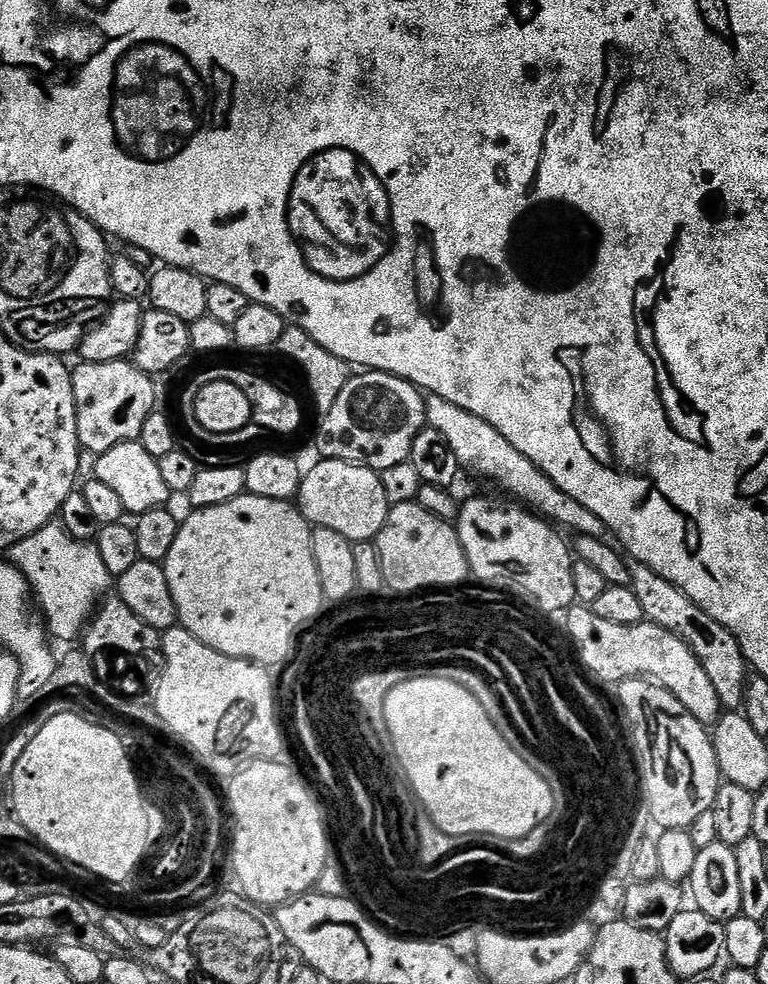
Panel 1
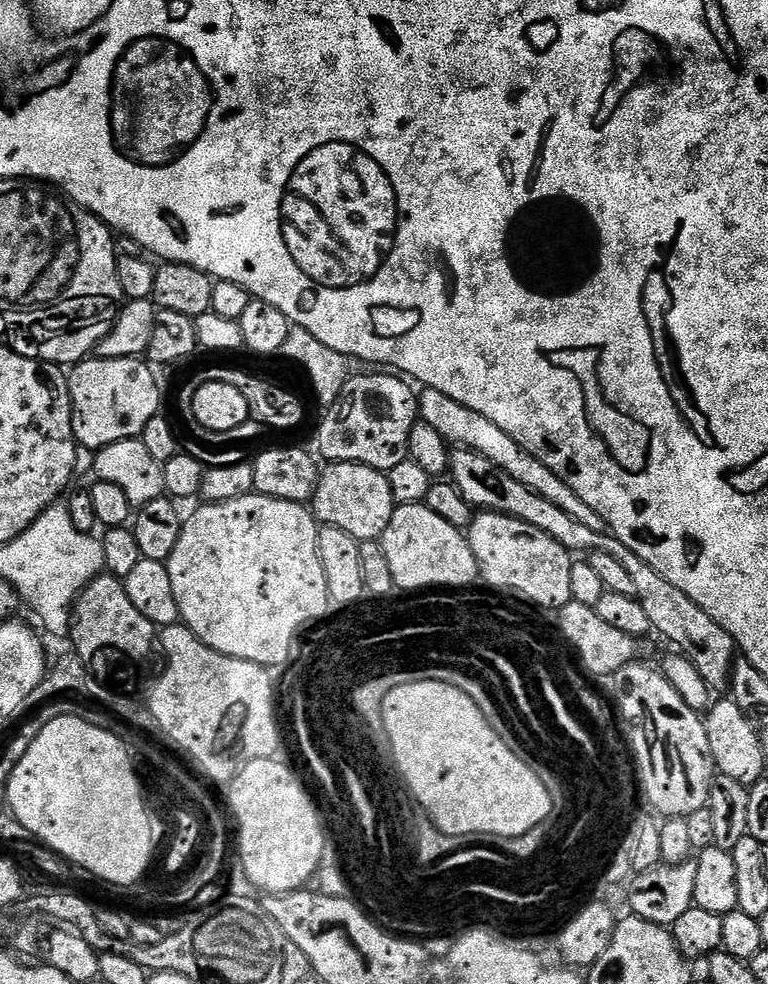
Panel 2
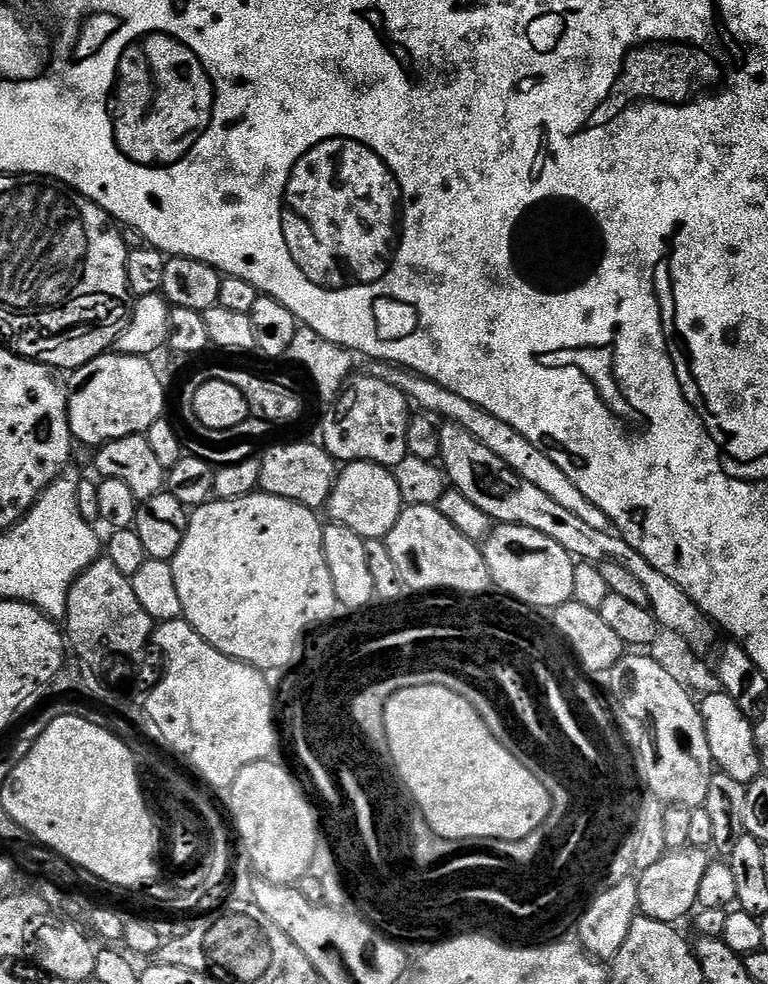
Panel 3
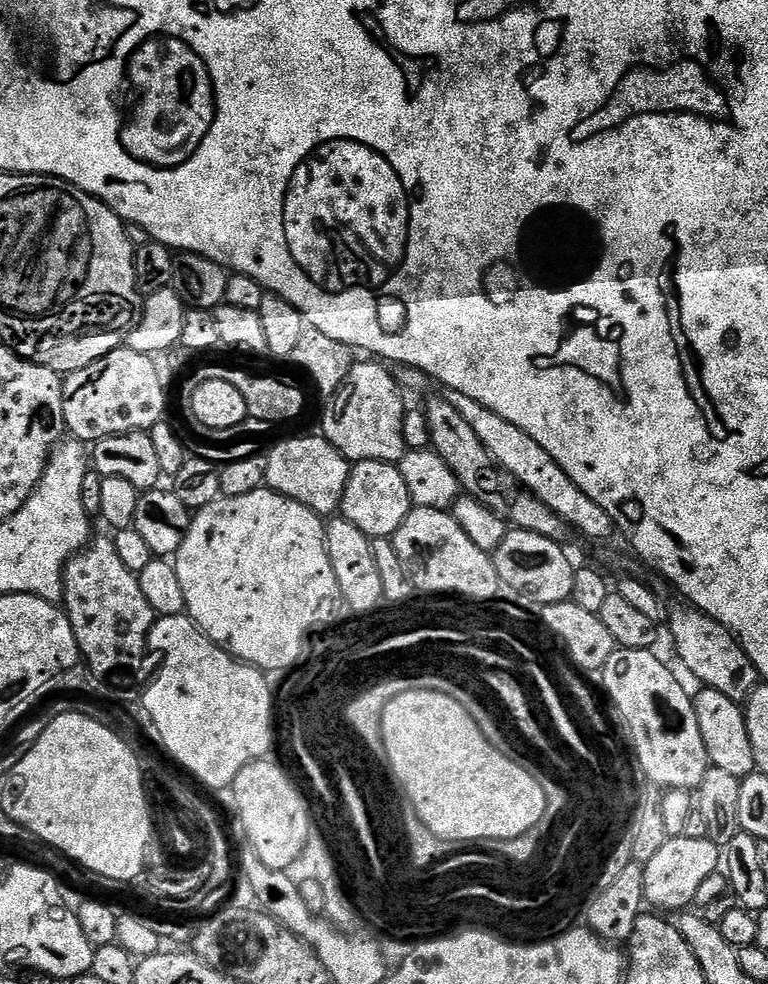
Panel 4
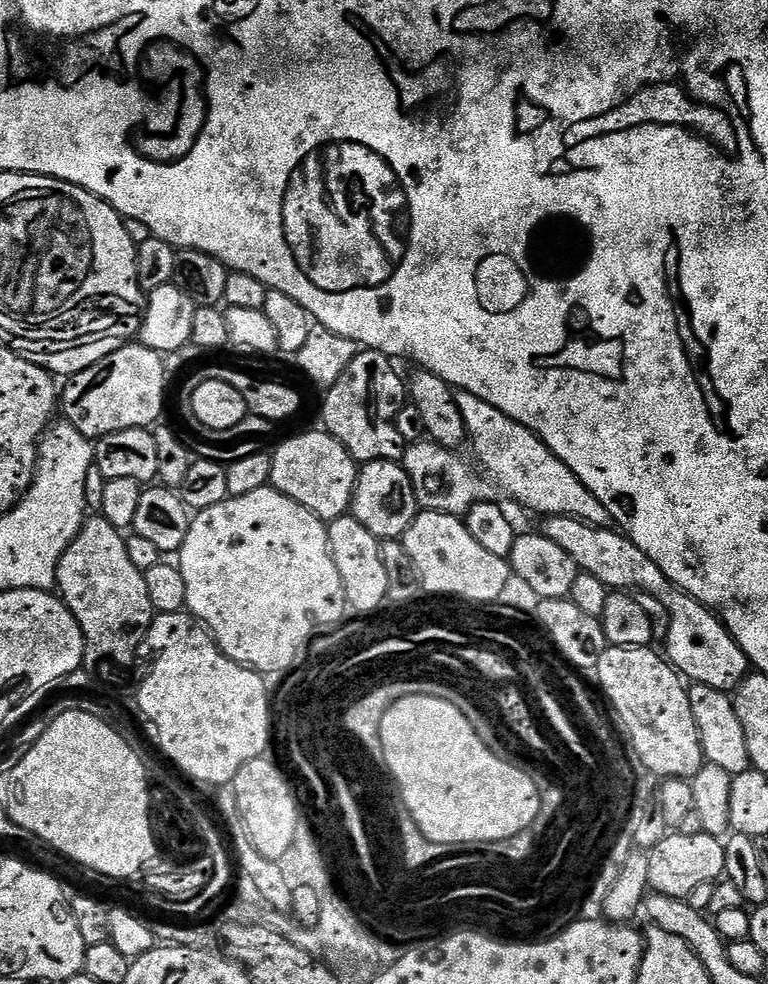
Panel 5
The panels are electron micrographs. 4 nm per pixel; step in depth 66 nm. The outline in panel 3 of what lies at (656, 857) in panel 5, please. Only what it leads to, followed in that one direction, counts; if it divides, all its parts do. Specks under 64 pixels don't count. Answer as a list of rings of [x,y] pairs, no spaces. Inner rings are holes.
[[[674,848],[666,851],[654,866],[639,873],[635,877],[638,886],[639,915],[649,916],[658,922],[666,922],[673,926],[679,925],[679,920],[697,907],[698,886],[702,883],[702,877],[710,863],[708,855],[710,852],[707,848]]]

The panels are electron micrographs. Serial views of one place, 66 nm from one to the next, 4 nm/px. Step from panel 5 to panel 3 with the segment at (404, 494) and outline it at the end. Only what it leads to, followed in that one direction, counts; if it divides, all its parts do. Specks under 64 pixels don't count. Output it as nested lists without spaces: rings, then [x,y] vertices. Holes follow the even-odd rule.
[[[354,460],[339,469],[332,493],[326,505],[327,519],[333,524],[341,524],[363,540],[384,540],[390,534],[394,522],[398,522],[400,509],[405,507],[393,469],[383,464],[371,464]]]

